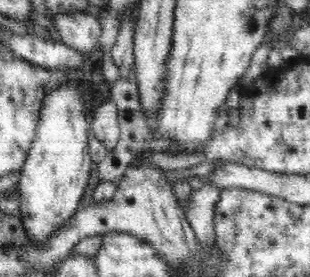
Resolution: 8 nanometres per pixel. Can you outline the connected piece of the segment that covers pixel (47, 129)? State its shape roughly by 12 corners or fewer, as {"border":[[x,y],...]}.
{"border":[[77,82],[41,102],[20,218],[47,241],[81,206],[91,113]]}

